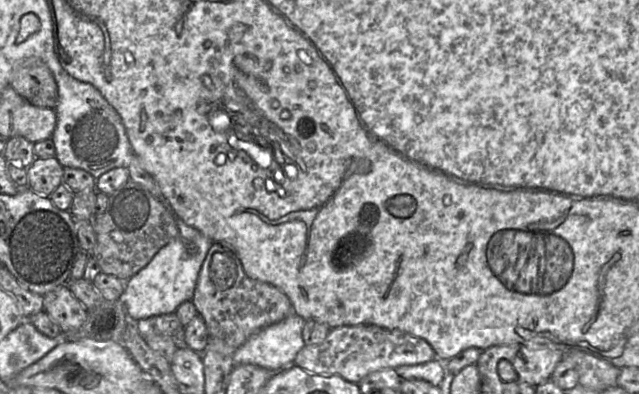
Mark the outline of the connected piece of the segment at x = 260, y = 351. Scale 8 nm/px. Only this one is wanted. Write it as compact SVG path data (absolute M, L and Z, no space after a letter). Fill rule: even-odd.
M295 313L279 323L252 335L241 347L239 347L233 356L233 366L252 364L262 368L277 372L291 365L297 353L305 346L302 338L302 329L305 321Z

